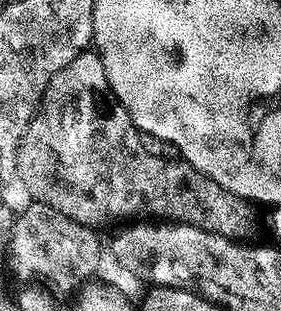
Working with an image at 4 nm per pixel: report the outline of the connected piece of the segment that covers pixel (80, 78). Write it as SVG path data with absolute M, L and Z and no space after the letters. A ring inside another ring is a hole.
M87 51L76 55L76 59L72 59L72 63L68 63L68 67L64 67L60 71L56 71L56 75L52 75L52 83L48 83L48 91L44 91L44 99L38 108L38 114L32 119L32 123L28 127L28 131L24 135L24 139L18 148L18 172L20 185L31 193L34 201L43 201L46 205L52 205L57 209L64 211L66 215L72 217L91 227L99 227L105 221L118 221L121 217L130 217L126 219L138 219L143 215L149 215L154 219L165 219L173 221L179 225L199 225L202 229L207 229L213 233L219 233L221 237L229 237L231 239L246 239L250 232L254 229L254 209L255 206L243 197L238 197L232 191L228 191L224 187L220 187L220 183L216 183L208 175L198 173L188 162L170 157L161 157L158 153L153 153L146 146L147 138L142 130L134 125L132 115L128 115L125 107L118 102L117 95L112 91L112 87L108 83L108 71L104 71L104 63L97 52Z

